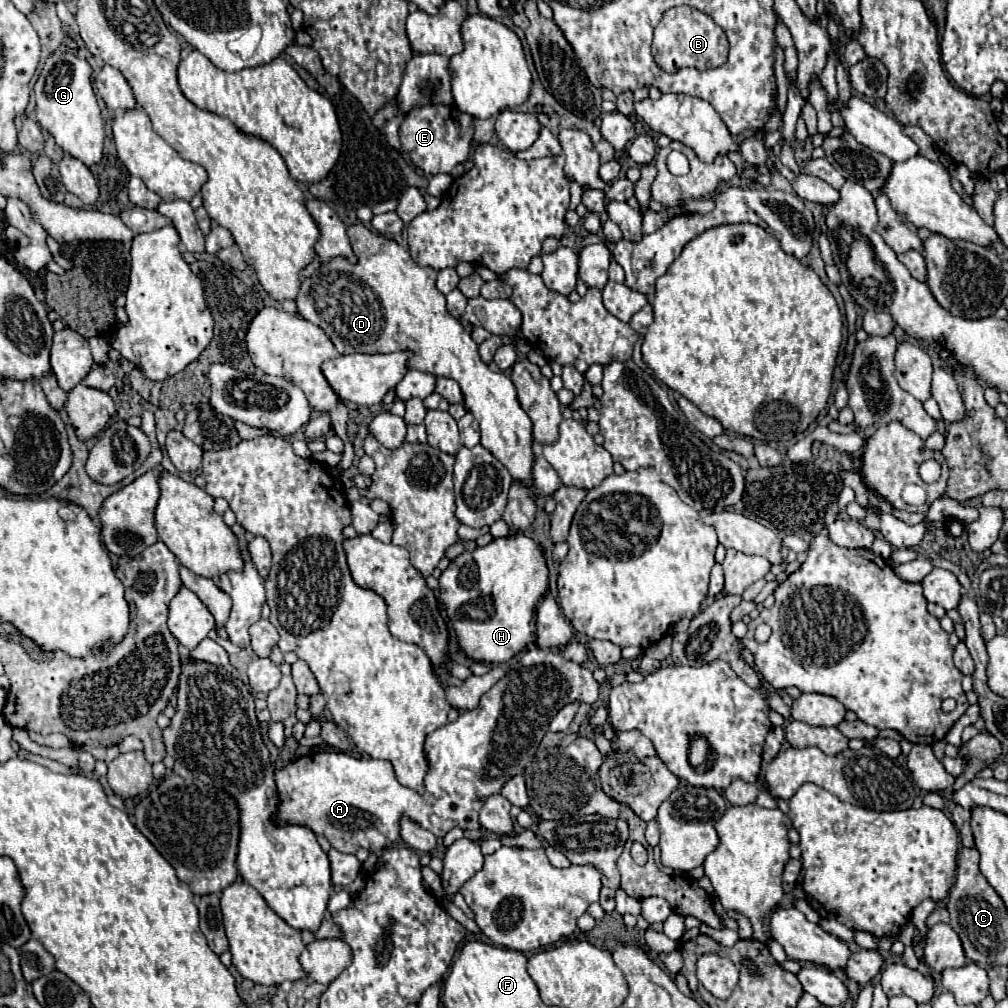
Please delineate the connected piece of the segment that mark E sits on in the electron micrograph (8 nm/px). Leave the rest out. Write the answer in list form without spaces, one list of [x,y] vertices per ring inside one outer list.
[[[430,105],[422,109],[412,109],[406,113],[400,125],[400,143],[404,153],[420,167],[426,175],[450,173],[458,163],[464,163],[470,155],[470,141],[474,135],[472,117],[466,113],[458,113],[458,109],[444,105]]]

